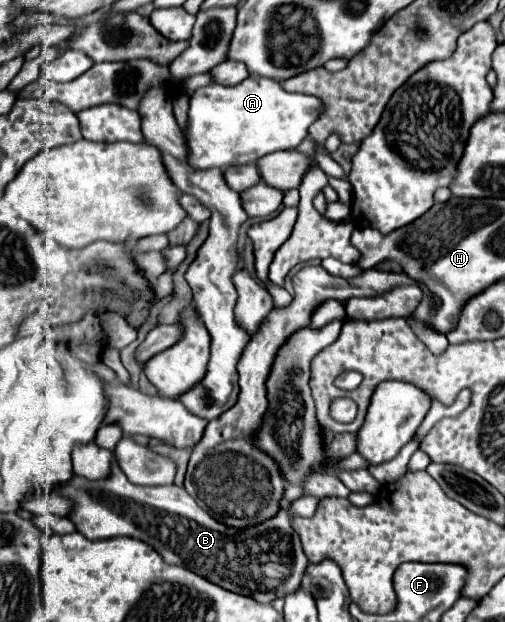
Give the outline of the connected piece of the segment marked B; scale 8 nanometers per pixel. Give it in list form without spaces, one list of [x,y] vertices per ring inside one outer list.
[[[113,456],[111,462],[111,472],[105,478],[99,480],[87,480],[83,476],[73,476],[71,480],[59,484],[55,488],[57,496],[65,496],[69,500],[73,500],[73,512],[69,516],[69,520],[73,520],[77,532],[81,532],[83,536],[87,536],[89,540],[103,540],[103,538],[115,538],[115,536],[131,536],[131,538],[139,538],[147,544],[151,544],[167,564],[177,564],[183,568],[193,570],[195,574],[201,574],[203,578],[211,580],[213,584],[243,594],[243,596],[251,596],[253,600],[261,602],[261,604],[271,604],[277,598],[285,598],[289,592],[297,592],[301,588],[301,574],[305,572],[309,560],[303,554],[299,536],[293,528],[293,516],[313,516],[315,508],[317,508],[317,498],[313,496],[305,496],[299,498],[295,502],[289,504],[289,508],[281,508],[277,516],[249,526],[245,530],[239,528],[229,528],[227,524],[221,524],[217,518],[209,516],[209,512],[205,512],[205,508],[201,508],[187,492],[185,488],[179,488],[175,484],[171,486],[137,486],[131,484],[125,476],[125,472],[121,472],[121,468],[117,468],[117,458]]]

